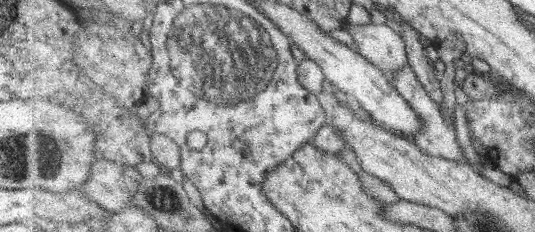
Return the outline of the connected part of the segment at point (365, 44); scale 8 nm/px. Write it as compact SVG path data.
M347 22L345 24L357 52L370 63L375 63L393 82L395 73L409 63L405 38L385 24L368 24L363 27Z

